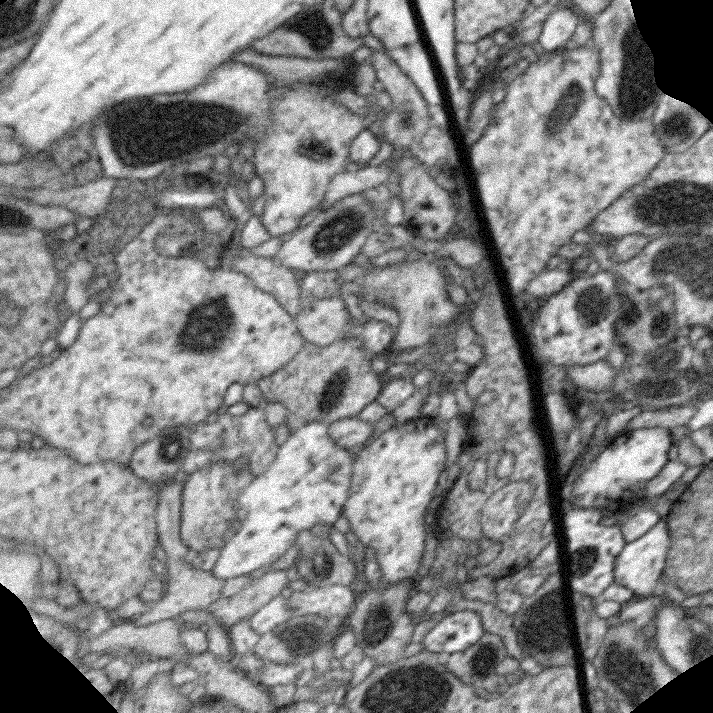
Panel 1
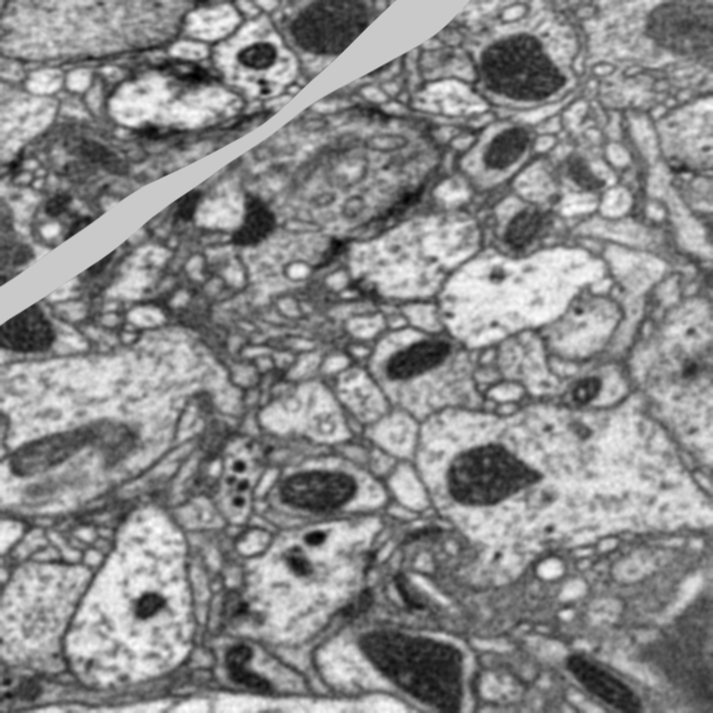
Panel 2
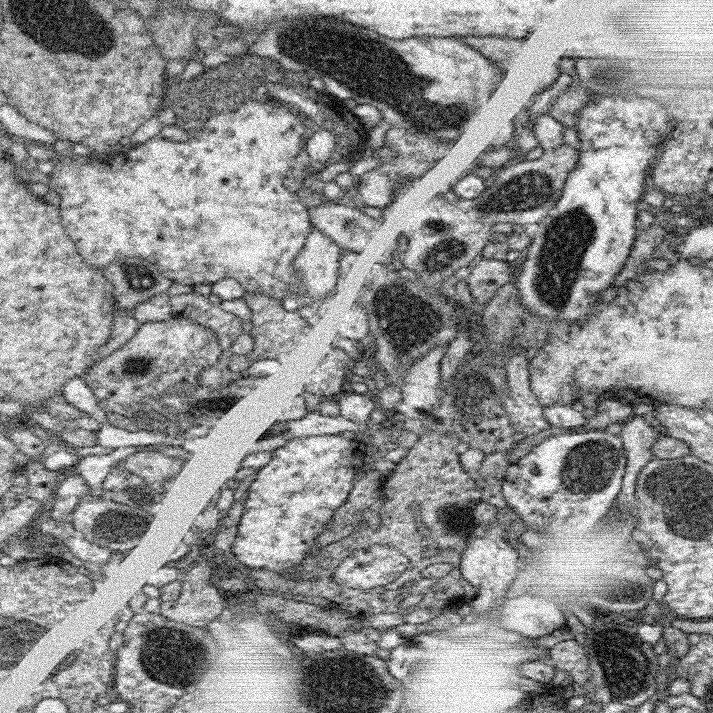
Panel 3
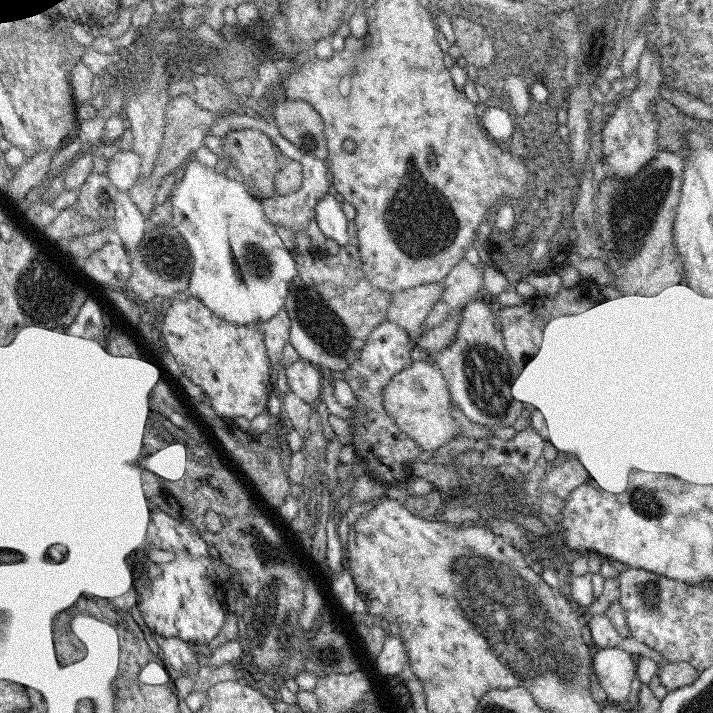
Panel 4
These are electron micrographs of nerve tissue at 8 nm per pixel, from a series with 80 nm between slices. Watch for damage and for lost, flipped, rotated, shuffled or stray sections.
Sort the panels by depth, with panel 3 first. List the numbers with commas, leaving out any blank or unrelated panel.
3, 1, 2, 4

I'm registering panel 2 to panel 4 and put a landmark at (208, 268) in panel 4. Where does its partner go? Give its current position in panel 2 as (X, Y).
(502, 271)

